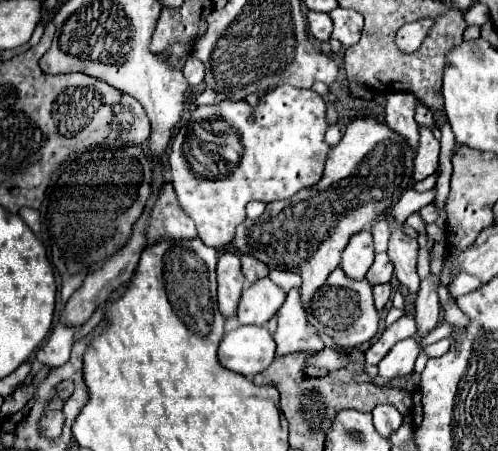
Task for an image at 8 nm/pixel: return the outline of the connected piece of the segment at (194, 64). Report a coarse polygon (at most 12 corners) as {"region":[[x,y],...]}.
{"region":[[189,57],[183,75],[191,87],[203,81],[203,65]]}

